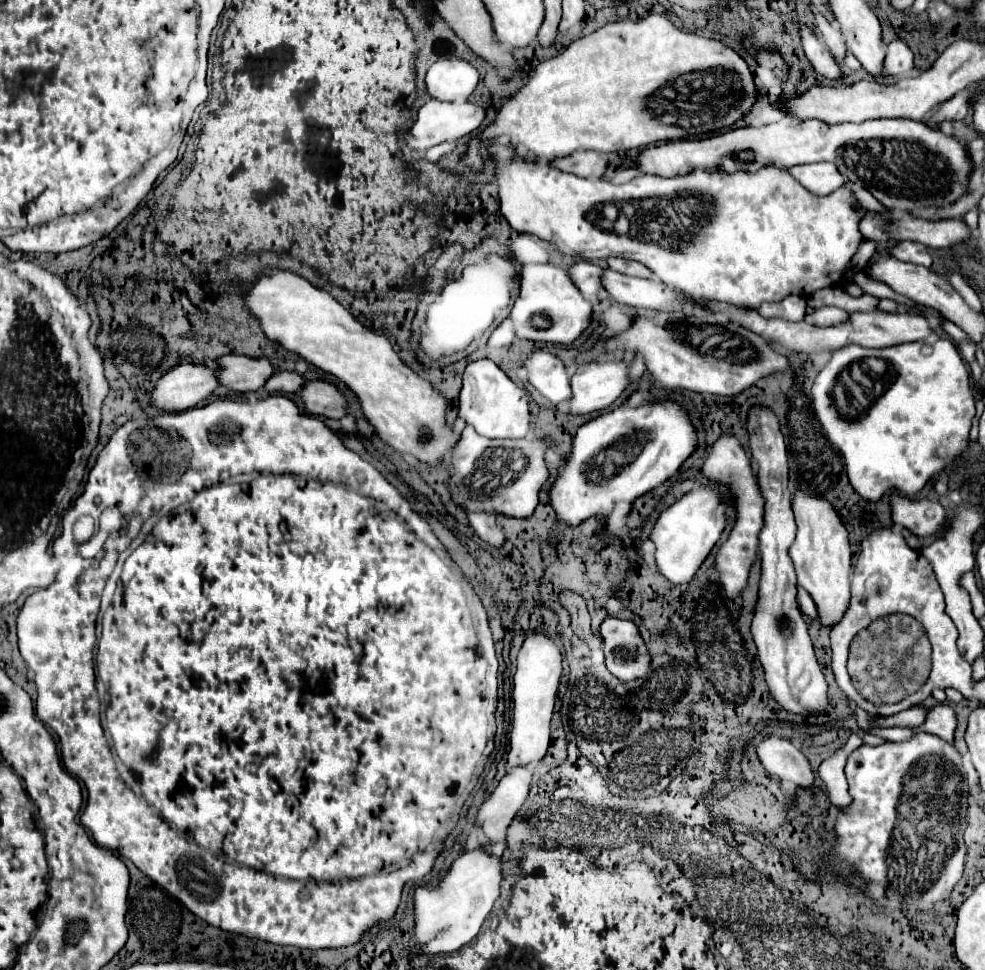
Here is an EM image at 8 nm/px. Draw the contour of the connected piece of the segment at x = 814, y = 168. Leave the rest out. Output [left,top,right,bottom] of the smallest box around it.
[789,163,845,195]

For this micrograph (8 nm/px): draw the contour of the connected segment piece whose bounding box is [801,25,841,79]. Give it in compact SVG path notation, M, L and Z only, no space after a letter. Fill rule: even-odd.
M801 25L801 39L803 39L803 51L805 57L809 59L809 63L823 75L835 79L841 77L841 69L837 65L837 61L833 59L833 55L829 53L829 49L819 41L817 33L811 31L809 27Z

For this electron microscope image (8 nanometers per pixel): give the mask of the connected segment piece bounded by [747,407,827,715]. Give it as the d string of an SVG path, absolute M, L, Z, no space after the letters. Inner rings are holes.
M751 407L747 413L749 451L757 463L757 477L765 497L765 527L759 535L761 557L761 583L759 601L751 633L759 649L759 661L765 669L765 679L775 701L791 713L817 713L827 705L827 683L813 653L813 643L807 633L807 623L801 617L797 603L797 575L793 561L787 555L795 541L795 519L791 511L791 491L787 485L789 463L783 433L777 415L767 407Z

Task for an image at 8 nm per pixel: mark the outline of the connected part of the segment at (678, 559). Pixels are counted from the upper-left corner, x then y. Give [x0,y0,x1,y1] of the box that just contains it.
[649,487,727,585]

